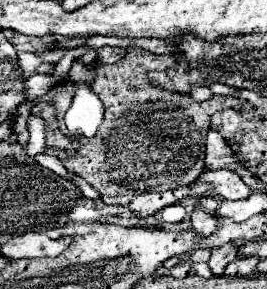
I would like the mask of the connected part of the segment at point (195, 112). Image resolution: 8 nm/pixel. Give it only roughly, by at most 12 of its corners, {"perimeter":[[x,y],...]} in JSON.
{"perimeter":[[171,55],[99,65],[103,127],[53,148],[109,205],[195,183],[211,115],[149,85]]}

